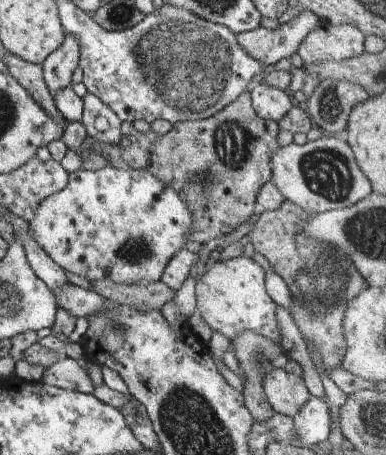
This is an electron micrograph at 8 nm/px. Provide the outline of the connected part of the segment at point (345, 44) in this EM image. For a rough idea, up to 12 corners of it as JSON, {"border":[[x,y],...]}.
{"border":[[357,26],[315,28],[297,53],[305,64],[362,54]]}

